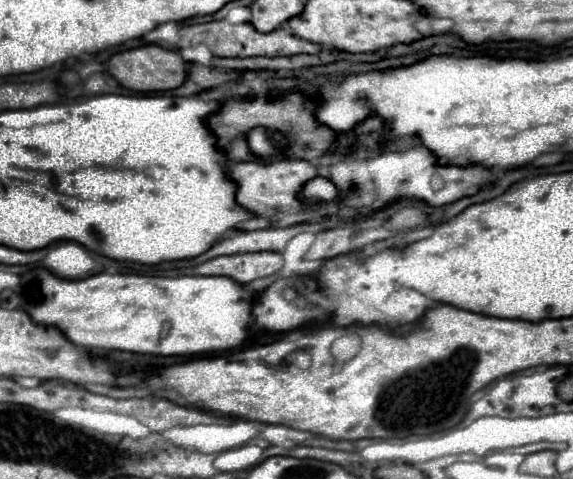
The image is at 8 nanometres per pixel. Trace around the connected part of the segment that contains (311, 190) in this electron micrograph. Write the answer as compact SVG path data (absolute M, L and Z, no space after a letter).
M312 179L302 189L302 197L306 197L306 199L322 199L322 205L332 203L334 195L338 195L338 191L334 191L334 183L326 183L326 179Z

